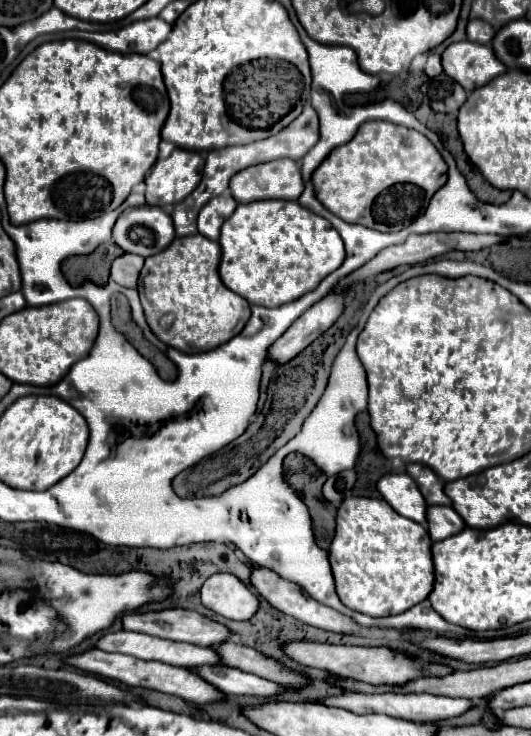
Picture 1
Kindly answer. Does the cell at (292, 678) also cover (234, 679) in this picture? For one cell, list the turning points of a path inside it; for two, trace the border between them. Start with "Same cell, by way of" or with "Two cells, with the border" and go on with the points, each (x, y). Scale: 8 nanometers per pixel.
Two cells, with the border (221, 665), (236, 667), (247, 673), (254, 673), (283, 687)

